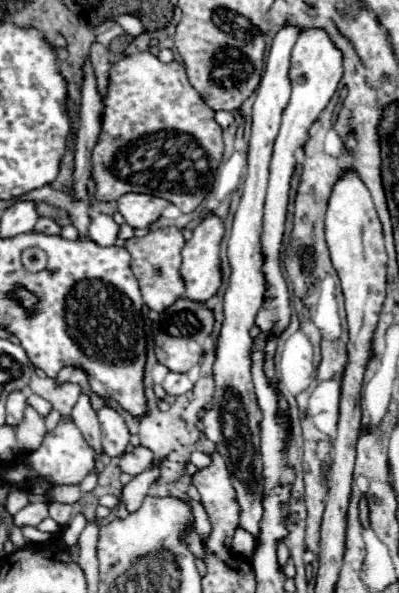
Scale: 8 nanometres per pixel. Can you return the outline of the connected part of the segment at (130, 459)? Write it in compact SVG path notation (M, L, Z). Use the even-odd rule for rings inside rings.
M137 446L133 452L123 454L123 456L119 458L119 468L121 468L121 472L125 472L125 474L137 476L137 474L141 474L145 468L149 468L151 462L153 462L153 452L149 452L149 450L143 448L143 446Z

